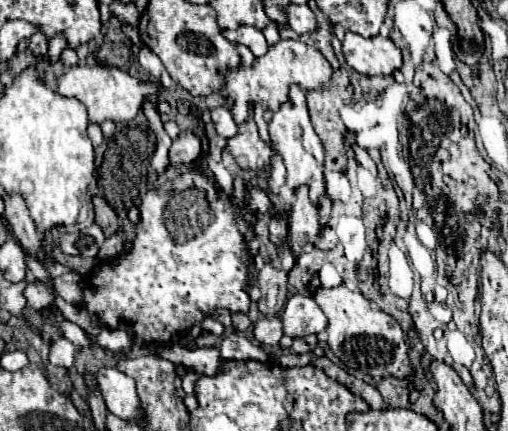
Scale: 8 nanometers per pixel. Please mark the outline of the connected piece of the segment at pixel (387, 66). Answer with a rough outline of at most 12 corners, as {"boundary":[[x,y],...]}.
{"boundary":[[346,32],[342,52],[360,74],[392,74],[402,54],[390,38]]}

